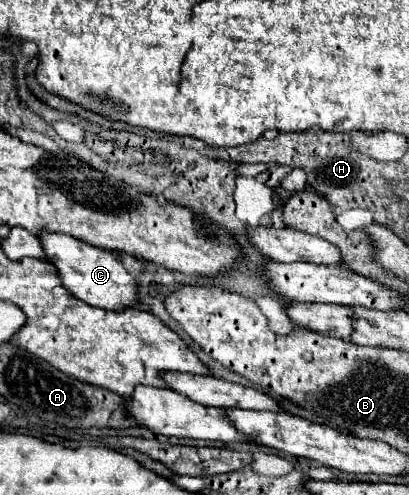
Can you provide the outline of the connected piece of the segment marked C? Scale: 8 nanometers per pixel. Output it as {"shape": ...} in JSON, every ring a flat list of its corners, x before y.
{"shape":[[42,233,40,241,48,253,48,261,56,265,60,279,64,281,64,287,88,305,122,311,128,307,136,307,140,303,138,281,124,269,122,261,114,257,114,253,104,251,100,247,92,247,90,243,84,243,64,233]]}

